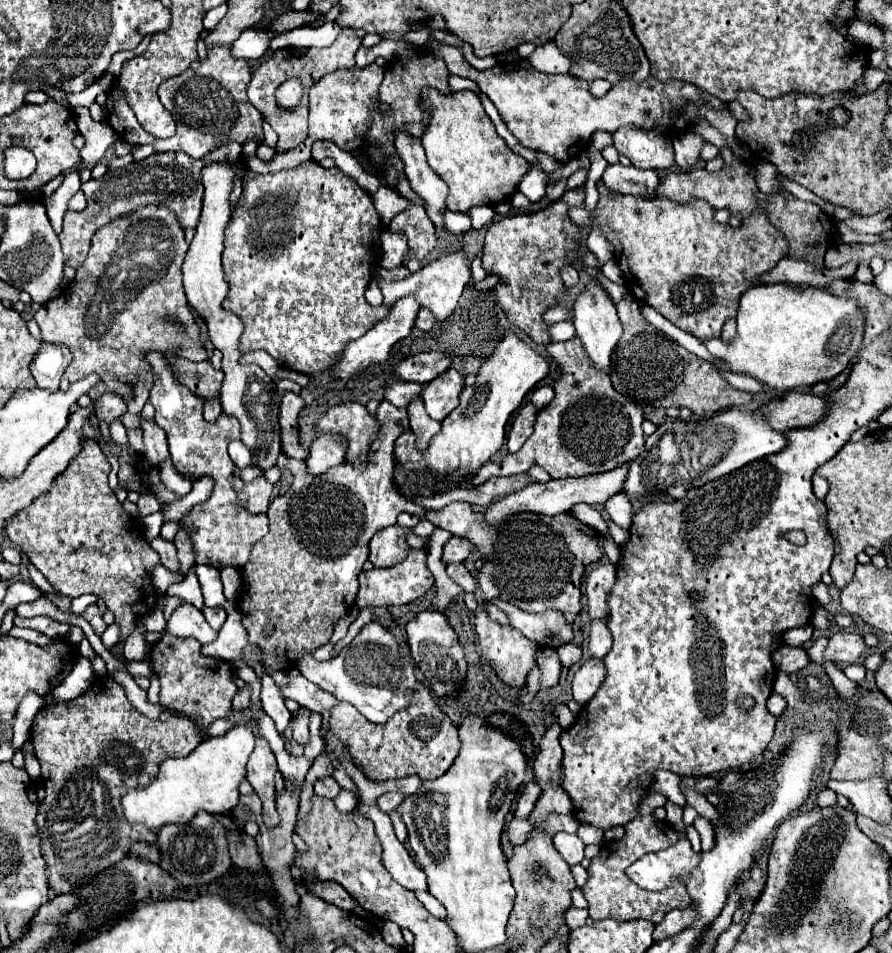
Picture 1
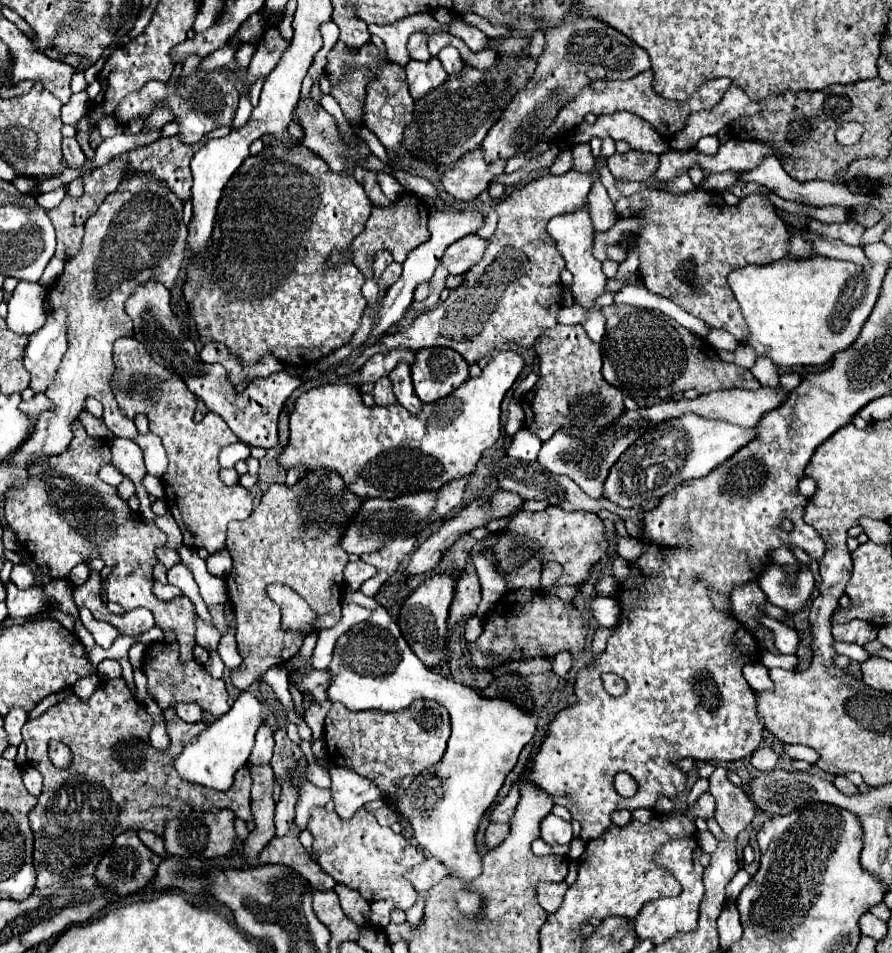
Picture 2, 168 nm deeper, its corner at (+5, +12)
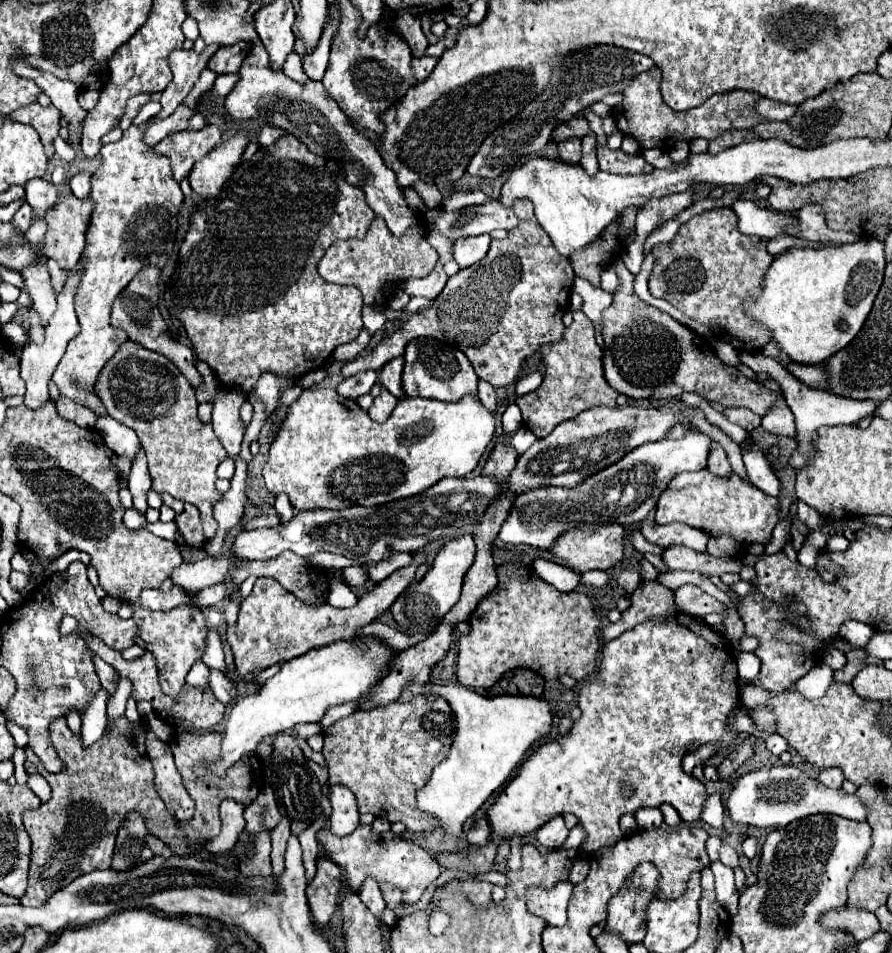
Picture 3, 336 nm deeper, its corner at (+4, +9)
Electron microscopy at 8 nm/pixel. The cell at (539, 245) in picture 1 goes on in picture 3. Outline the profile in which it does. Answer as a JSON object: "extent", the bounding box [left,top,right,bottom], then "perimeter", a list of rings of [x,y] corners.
{"extent":[342,199,574,387],"perimeter":[[[518,199],[512,211],[520,219],[520,223],[518,227],[508,231],[506,239],[492,241],[488,255],[480,263],[468,269],[462,269],[460,273],[448,279],[444,291],[434,299],[434,305],[428,311],[418,311],[416,315],[412,315],[412,319],[400,331],[396,331],[392,337],[382,339],[376,345],[376,349],[372,349],[368,355],[360,355],[354,361],[348,361],[342,367],[342,375],[352,377],[358,371],[382,369],[388,361],[402,357],[404,347],[410,341],[420,339],[420,337],[432,337],[438,341],[450,341],[450,345],[464,351],[480,379],[492,383],[494,387],[504,387],[516,381],[520,373],[520,363],[528,355],[534,355],[540,349],[540,345],[560,341],[562,331],[564,331],[562,315],[570,303],[570,287],[574,281],[572,263],[556,255],[550,237],[540,227],[536,217],[532,215],[532,203],[528,199]]]}

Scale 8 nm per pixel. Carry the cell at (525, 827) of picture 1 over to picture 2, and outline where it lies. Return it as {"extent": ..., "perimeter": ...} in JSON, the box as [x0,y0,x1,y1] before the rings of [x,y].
{"extent":[483,824,509,850],"perimeter":[[[489,824],[489,828],[485,830],[485,840],[483,840],[485,846],[489,850],[497,848],[503,842],[503,838],[507,836],[507,832],[509,832],[509,824]]]}

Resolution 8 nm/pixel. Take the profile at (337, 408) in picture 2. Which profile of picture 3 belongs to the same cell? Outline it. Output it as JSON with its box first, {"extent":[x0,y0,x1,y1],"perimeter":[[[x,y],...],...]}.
{"extent":[262,387,496,509],"perimeter":[[[310,387],[288,407],[282,429],[278,431],[268,461],[262,469],[266,489],[272,495],[286,493],[290,503],[304,509],[344,509],[352,505],[384,505],[388,501],[412,497],[430,489],[444,477],[470,475],[490,441],[494,439],[496,419],[476,395],[464,395],[456,403],[434,399],[402,399],[384,423],[374,423],[354,399],[346,399],[336,389]]]}

